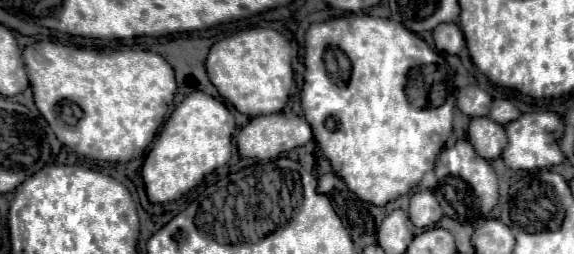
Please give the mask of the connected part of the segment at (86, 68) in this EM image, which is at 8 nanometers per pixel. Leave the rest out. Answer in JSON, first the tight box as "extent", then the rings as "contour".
{"extent":[23,41,175,161],"contour":[[[38,41],[23,49],[23,61],[31,81],[35,105],[57,135],[77,155],[95,161],[131,161],[143,157],[149,143],[163,125],[165,111],[175,95],[175,75],[163,57],[147,49],[123,47],[122,51],[65,46],[51,41]]]}

